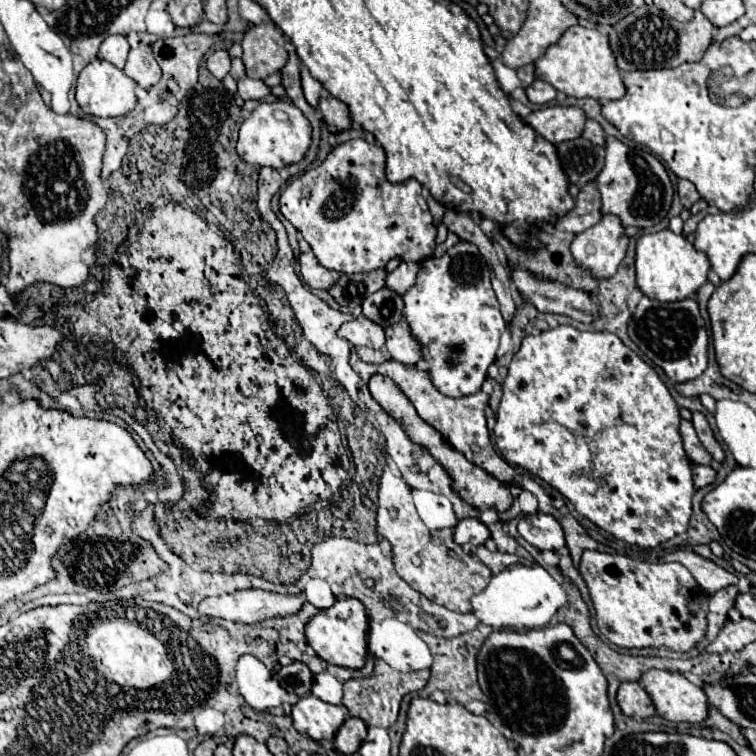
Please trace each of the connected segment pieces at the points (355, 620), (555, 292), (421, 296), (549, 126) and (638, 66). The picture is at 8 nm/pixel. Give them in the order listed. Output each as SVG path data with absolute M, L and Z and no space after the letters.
M342 598L332 608L320 610L306 624L308 644L316 650L316 654L334 666L344 668L362 668L368 656L368 616L364 604L354 598Z
M512 270L512 284L528 298L540 312L554 312L570 316L578 322L592 324L600 318L600 306L588 294L560 286L558 282L538 280L530 272Z
M458 242L442 258L426 258L420 264L416 284L404 294L404 316L424 346L432 382L452 398L474 394L482 388L488 366L496 360L506 322L490 284L490 268L470 242Z
M548 106L526 118L526 122L552 144L580 138L586 120L584 110L578 106Z
M640 6L620 22L616 22L608 34L610 46L616 54L620 70L654 70L654 68L674 68L684 62L696 62L704 56L714 38L712 22L700 12L694 12L694 18L688 24L668 18L656 6Z

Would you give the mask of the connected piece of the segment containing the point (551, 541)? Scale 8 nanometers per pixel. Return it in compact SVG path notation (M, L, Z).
M530 514L518 522L518 532L538 550L558 550L564 546L564 530L552 514Z

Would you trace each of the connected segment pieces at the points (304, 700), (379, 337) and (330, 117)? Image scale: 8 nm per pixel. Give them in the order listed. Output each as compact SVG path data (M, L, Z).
M306 694L302 696L296 706L292 708L292 720L294 728L302 734L308 734L314 740L332 740L336 730L342 726L342 722L348 718L348 708L338 704L322 702L320 698Z
M358 316L346 324L340 326L338 334L346 340L350 340L354 346L370 346L370 348L382 348L384 346L384 328L366 316Z
M324 92L320 102L318 102L318 110L322 112L322 118L328 126L336 128L338 132L348 130L352 126L352 118L350 118L350 110L348 106L338 100L336 96L332 96L330 92Z

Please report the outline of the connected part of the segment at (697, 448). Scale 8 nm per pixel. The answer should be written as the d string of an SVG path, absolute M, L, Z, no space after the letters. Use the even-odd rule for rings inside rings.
M682 420L680 432L682 432L684 450L686 450L688 458L690 458L694 464L710 464L710 462L712 462L712 456L710 456L710 454L704 450L704 446L700 444L700 440L698 440L698 436L696 436L696 430L694 430L692 422Z

